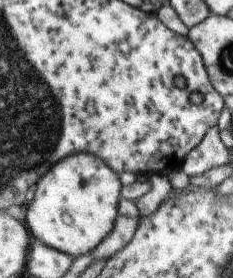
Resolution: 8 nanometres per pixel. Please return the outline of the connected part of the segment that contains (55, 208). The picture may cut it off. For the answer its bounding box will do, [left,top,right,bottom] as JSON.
[24,153,120,257]

